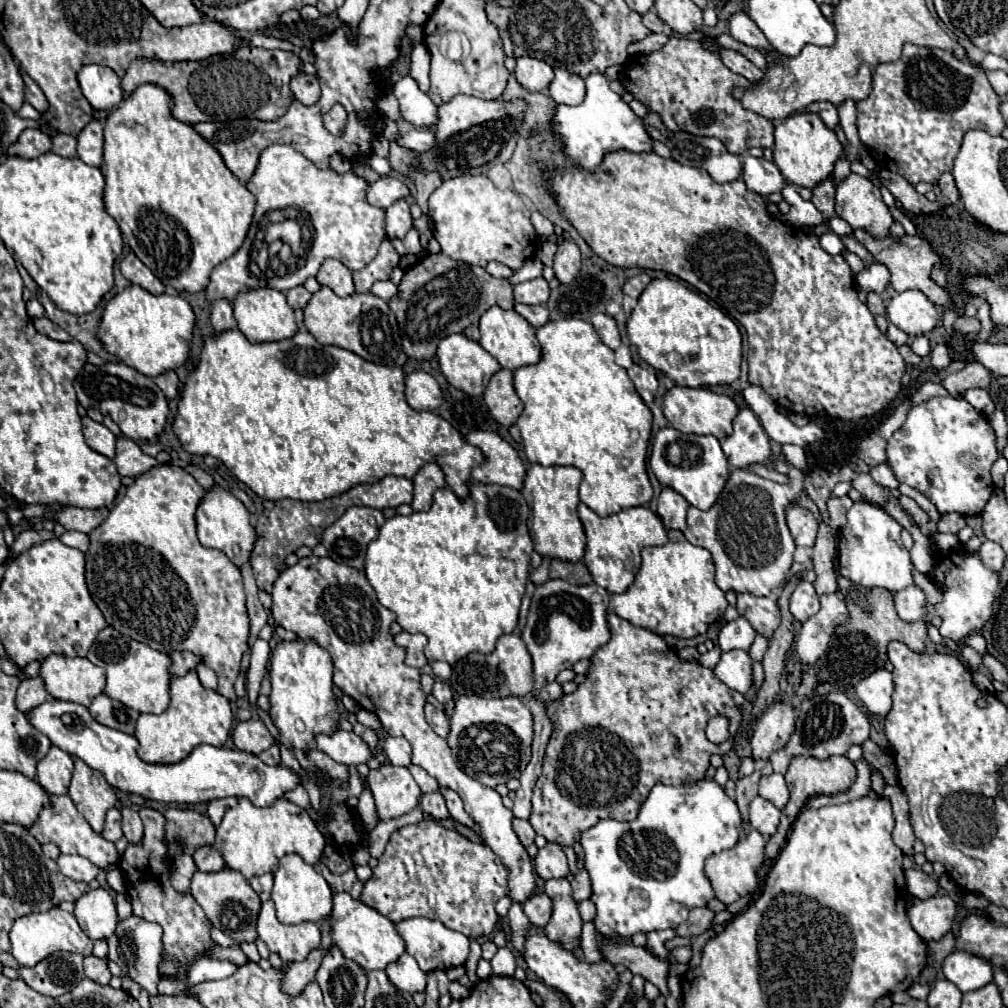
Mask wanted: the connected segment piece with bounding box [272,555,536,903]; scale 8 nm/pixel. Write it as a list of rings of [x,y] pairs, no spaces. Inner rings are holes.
[[[310,555],[280,573],[274,583],[272,597],[274,621],[284,629],[294,631],[298,637],[312,637],[322,645],[334,663],[334,683],[350,695],[358,707],[378,715],[388,735],[400,735],[410,741],[414,765],[424,767],[440,787],[448,787],[462,797],[464,809],[482,827],[482,839],[510,869],[512,899],[524,903],[536,887],[536,877],[532,871],[532,859],[512,829],[514,815],[502,805],[502,797],[494,789],[470,779],[458,769],[446,739],[438,737],[426,723],[426,693],[420,685],[420,671],[406,667],[404,649],[394,643],[390,633],[390,625],[396,617],[378,603],[376,591],[368,583],[366,575],[354,567],[340,565],[330,557]]]

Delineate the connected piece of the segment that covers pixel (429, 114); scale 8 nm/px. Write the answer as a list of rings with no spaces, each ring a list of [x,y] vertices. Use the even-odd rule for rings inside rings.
[[[406,75],[394,85],[394,95],[400,103],[400,113],[404,121],[412,123],[414,127],[432,127],[436,123],[436,105],[432,99],[422,93],[416,81]]]

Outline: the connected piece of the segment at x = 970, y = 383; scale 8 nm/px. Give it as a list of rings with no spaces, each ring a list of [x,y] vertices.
[[[970,361],[964,369],[960,371],[954,371],[954,373],[948,373],[940,385],[952,395],[964,395],[964,391],[968,389],[974,389],[974,387],[980,387],[980,389],[986,389],[990,385],[990,379],[992,379],[992,373],[988,369],[984,369],[980,363],[976,361]]]

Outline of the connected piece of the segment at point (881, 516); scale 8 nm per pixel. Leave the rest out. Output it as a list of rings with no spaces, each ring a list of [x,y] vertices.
[[[870,501],[854,503],[848,511],[848,521],[838,535],[838,571],[842,577],[862,587],[882,587],[898,593],[914,583],[914,563],[910,553],[902,547],[902,525],[896,523],[880,505]]]

